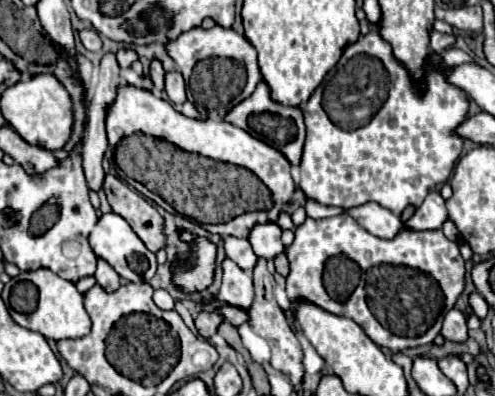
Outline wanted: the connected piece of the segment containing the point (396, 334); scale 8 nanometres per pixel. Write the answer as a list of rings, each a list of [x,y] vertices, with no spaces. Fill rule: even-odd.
[[[345,213],[319,221],[307,217],[295,231],[295,241],[287,249],[287,257],[291,263],[287,277],[287,297],[291,305],[303,299],[333,315],[345,315],[353,319],[373,343],[389,347],[393,353],[433,343],[441,331],[441,319],[453,309],[465,285],[465,265],[459,247],[449,241],[441,229],[403,229],[395,239],[387,241],[371,235]],[[337,255],[347,257],[355,265],[349,281],[357,279],[357,285],[343,301],[333,297],[323,283],[325,263]],[[437,319],[439,327],[435,327]],[[429,331],[433,331],[431,337],[427,337]]]

